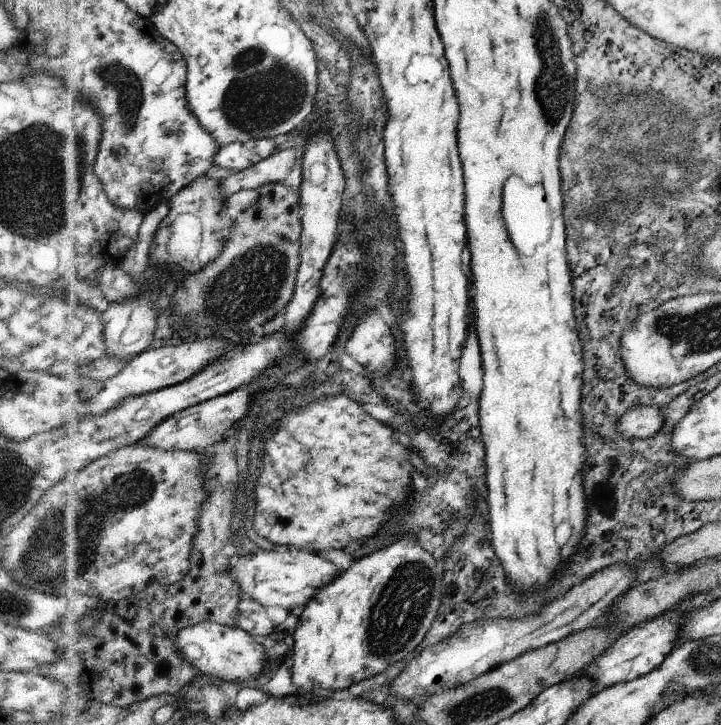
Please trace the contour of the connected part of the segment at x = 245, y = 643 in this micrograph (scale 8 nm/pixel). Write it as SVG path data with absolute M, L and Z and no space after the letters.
M202 622L202 624L180 630L176 642L178 642L178 652L201 674L223 682L257 680L257 677L267 668L266 665L272 662L268 657L266 647L256 642L254 635L242 627L232 628L230 625L217 622Z

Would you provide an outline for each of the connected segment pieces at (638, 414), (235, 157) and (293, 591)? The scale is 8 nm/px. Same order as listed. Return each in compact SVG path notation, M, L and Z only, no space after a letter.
M636 406L618 420L618 432L626 438L645 439L654 436L664 424L664 410L654 406Z
M270 138L252 139L248 142L238 141L230 146L222 147L218 158L216 158L216 165L220 171L245 171L277 152L278 148Z
M294 548L287 552L261 550L244 556L235 555L230 570L236 582L242 584L245 597L254 598L264 606L280 606L295 615L305 611L318 590L340 573L336 564L326 562L319 554Z

